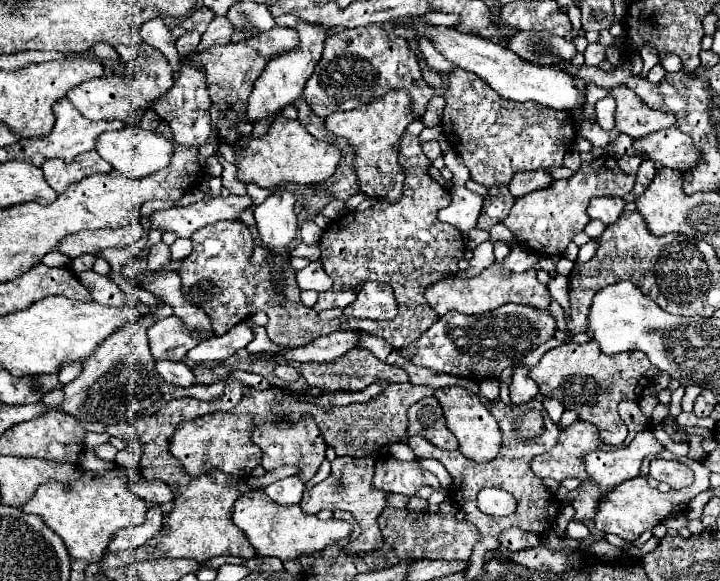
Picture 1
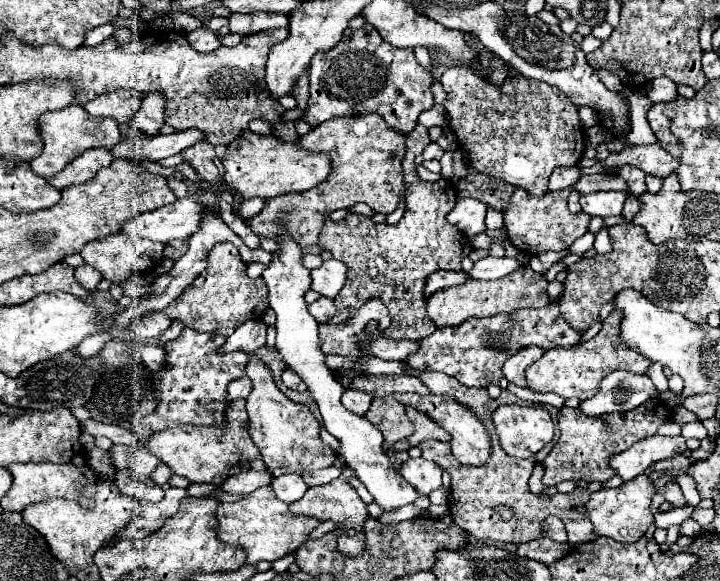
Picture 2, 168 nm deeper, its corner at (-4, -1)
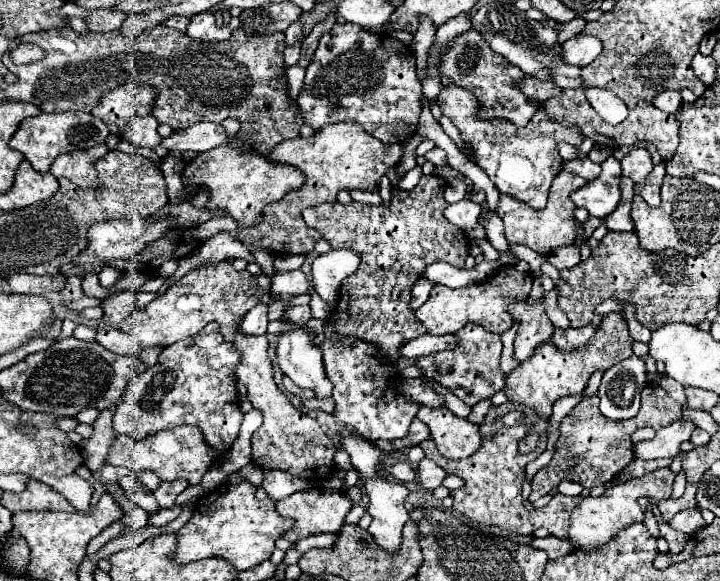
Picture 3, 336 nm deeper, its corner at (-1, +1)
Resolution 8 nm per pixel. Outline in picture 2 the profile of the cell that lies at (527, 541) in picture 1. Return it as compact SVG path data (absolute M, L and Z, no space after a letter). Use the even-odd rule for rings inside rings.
M541 537L541 539L535 539L535 541L527 541L527 543L519 543L517 545L517 555L519 557L527 557L527 559L535 559L535 561L541 561L541 563L553 563L557 559L561 559L563 555L569 553L569 545L561 545L561 543L555 543L551 541L549 537Z

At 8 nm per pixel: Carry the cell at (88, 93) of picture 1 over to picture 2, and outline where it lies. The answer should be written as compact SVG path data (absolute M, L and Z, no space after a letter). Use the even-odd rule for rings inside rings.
M117 89L87 101L83 107L93 117L113 117L117 123L129 123L133 115L139 111L141 99L143 99L141 91Z

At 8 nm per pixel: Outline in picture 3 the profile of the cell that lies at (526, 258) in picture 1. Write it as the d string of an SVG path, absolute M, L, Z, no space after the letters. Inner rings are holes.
M482 261L480 265L476 265L472 269L454 269L450 263L432 263L424 269L424 273L420 277L430 279L436 285L458 289L458 287L466 287L466 285L484 281L486 277L494 275L496 269L498 269L498 261L492 261L492 263Z

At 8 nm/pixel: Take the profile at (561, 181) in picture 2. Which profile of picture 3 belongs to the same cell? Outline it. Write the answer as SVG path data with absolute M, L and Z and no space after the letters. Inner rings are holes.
M572 159L572 161L564 161L564 169L570 169L572 173L578 173L584 179L596 179L600 175L600 165L586 159Z

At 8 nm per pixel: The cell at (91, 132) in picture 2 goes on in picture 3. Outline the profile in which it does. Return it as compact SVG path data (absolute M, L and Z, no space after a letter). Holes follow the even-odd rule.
M40 113L35 117L26 118L10 140L10 147L20 151L24 159L40 173L48 173L54 159L62 153L70 153L76 149L90 149L98 143L104 143L108 137L108 127L92 117L90 113Z

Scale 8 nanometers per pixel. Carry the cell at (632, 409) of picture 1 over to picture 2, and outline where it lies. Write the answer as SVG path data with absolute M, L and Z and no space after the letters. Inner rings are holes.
M651 399L649 403L643 403L641 407L635 407L633 411L611 413L607 414L607 417L587 417L579 409L563 407L559 411L557 421L561 427L561 437L551 449L551 453L543 459L543 467L545 467L543 483L547 487L557 485L567 479L603 483L609 477L613 477L613 469L607 463L609 457L625 451L627 447L631 447L633 443L649 435L655 435L659 425L667 421L667 405L661 399ZM605 423L611 423L611 429L607 429Z

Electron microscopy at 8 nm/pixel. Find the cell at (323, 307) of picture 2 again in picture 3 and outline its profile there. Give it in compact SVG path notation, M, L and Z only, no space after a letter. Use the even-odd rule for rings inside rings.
M308 305L290 307L290 309L286 309L284 319L286 319L286 321L294 321L296 325L306 325L306 321L310 319L310 307L308 307Z

